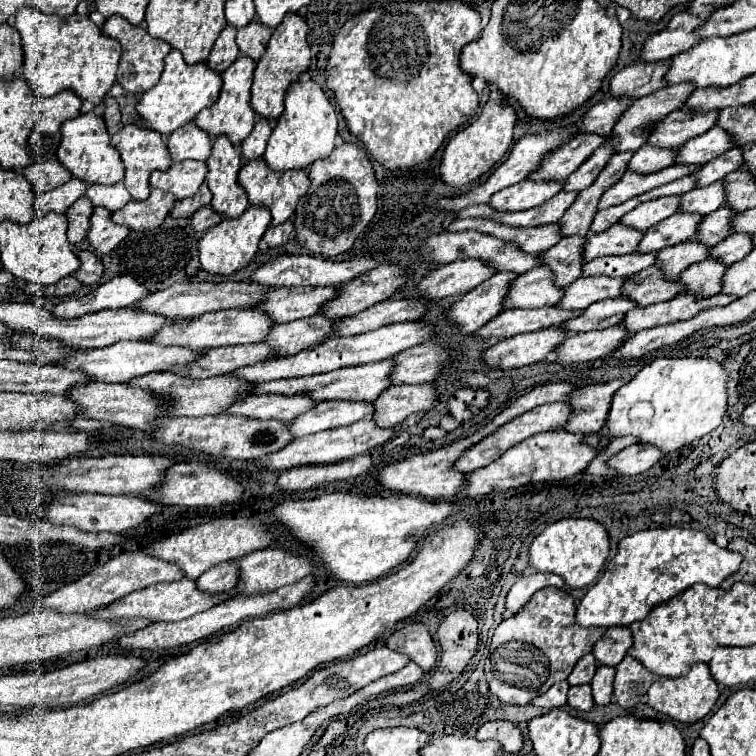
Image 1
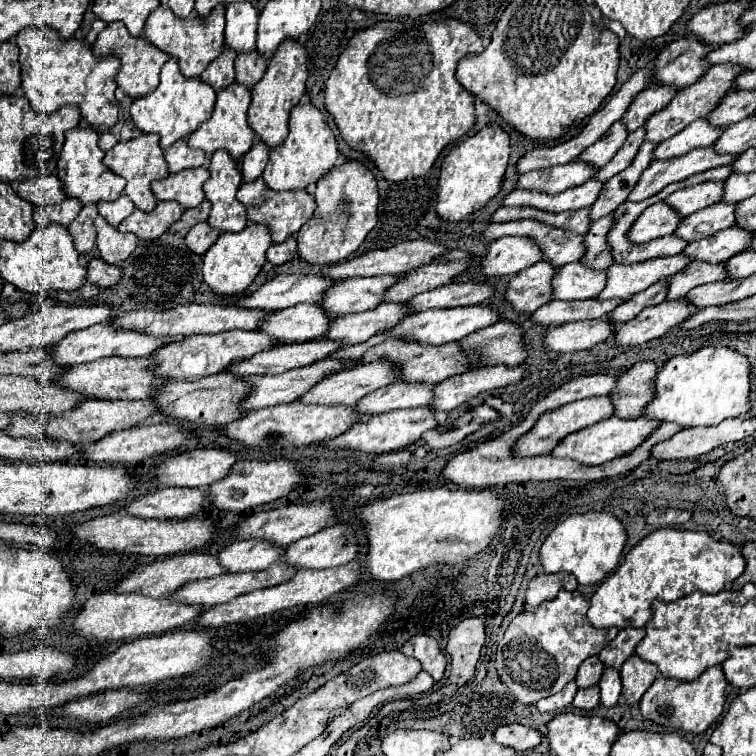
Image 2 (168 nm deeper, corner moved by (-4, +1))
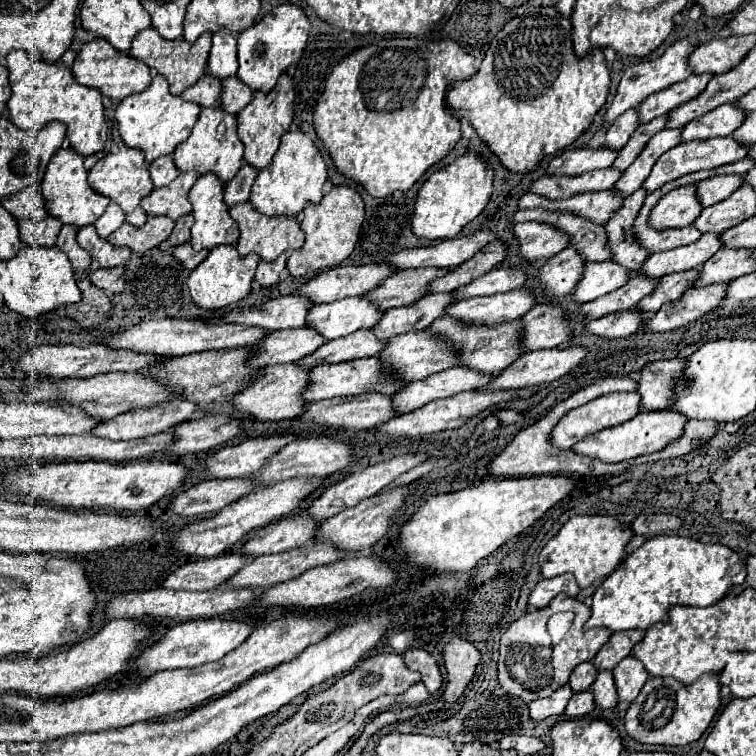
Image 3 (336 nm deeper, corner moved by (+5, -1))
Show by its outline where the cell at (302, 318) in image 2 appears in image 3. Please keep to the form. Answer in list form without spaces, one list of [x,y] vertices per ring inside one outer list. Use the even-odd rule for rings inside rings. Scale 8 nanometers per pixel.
[[[347,297],[333,303],[315,305],[309,311],[309,327],[327,339],[345,337],[359,329],[371,329],[383,317],[383,309],[375,307],[371,299]]]

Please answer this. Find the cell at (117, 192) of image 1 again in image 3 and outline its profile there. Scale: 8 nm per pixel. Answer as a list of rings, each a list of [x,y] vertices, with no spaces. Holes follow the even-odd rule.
[[[109,203],[107,211],[101,215],[101,219],[95,223],[97,233],[107,239],[113,231],[117,231],[121,225],[125,223],[125,215],[121,211],[121,207],[117,207],[117,203]]]

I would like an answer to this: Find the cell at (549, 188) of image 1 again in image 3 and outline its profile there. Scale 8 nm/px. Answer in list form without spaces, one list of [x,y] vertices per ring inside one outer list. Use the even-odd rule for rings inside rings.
[[[589,147],[567,149],[549,163],[547,173],[549,175],[553,175],[553,173],[581,175],[581,173],[593,171],[593,169],[607,169],[615,161],[615,155],[617,155],[617,151],[607,149],[607,147],[599,147],[599,149],[589,149]]]

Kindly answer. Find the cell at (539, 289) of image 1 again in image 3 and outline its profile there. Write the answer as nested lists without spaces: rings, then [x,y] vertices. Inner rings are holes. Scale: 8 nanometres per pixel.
[[[603,261],[603,263],[587,263],[583,279],[577,283],[573,295],[579,303],[593,301],[601,295],[607,295],[619,287],[623,287],[629,279],[629,269],[619,267],[619,263]]]

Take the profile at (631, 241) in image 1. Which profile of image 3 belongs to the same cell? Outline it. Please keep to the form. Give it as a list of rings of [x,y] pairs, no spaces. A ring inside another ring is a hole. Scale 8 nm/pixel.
[[[685,185],[667,193],[653,209],[649,221],[655,229],[675,229],[691,225],[701,211],[697,185]]]

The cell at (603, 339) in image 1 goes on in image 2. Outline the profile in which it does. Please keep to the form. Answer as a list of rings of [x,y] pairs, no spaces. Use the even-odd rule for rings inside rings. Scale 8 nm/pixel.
[[[684,299],[664,301],[656,307],[644,309],[638,317],[634,317],[632,321],[628,321],[624,325],[618,325],[614,329],[612,345],[632,347],[632,345],[640,345],[640,343],[646,343],[650,339],[662,337],[668,329],[680,325],[694,311],[696,309]]]

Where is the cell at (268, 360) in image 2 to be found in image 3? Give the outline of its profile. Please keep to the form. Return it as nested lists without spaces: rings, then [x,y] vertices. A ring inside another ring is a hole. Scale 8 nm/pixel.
[[[355,331],[343,339],[333,339],[319,347],[313,355],[307,355],[305,359],[297,361],[297,365],[309,365],[317,367],[321,363],[343,363],[343,361],[353,361],[361,357],[375,357],[379,351],[387,347],[387,341],[381,341],[375,337],[375,333],[369,331]]]

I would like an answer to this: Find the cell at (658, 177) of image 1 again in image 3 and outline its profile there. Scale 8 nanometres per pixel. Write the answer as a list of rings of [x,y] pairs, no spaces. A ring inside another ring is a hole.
[[[727,135],[727,137],[711,137],[711,139],[693,139],[693,141],[683,141],[679,143],[677,147],[673,147],[671,151],[663,153],[657,163],[653,165],[653,171],[651,175],[645,179],[643,187],[651,193],[655,191],[657,187],[673,181],[673,179],[679,179],[687,173],[693,173],[693,171],[701,171],[701,169],[713,169],[713,167],[719,167],[719,165],[727,165],[727,163],[735,163],[743,157],[747,157],[747,151],[751,149],[751,145],[743,145],[739,141],[733,139],[733,135]]]

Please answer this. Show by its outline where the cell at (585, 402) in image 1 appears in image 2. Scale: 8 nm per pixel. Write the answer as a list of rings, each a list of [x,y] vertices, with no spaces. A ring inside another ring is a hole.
[[[646,361],[636,363],[626,373],[616,379],[616,389],[608,395],[616,409],[618,419],[636,419],[642,415],[644,405],[652,399],[652,379],[658,371],[658,365]]]

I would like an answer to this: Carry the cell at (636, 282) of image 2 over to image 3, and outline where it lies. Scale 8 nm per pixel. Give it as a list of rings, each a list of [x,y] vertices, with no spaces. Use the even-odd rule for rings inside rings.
[[[703,233],[691,245],[653,253],[639,271],[631,271],[631,277],[639,275],[639,273],[645,273],[649,277],[663,277],[669,273],[695,269],[695,267],[703,265],[711,255],[715,255],[715,251],[719,251],[723,247],[723,243],[719,243],[719,239],[721,239],[721,233]]]

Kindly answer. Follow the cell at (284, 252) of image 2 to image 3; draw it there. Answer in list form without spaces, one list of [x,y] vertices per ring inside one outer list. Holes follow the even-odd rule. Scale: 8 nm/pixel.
[[[287,253],[279,255],[279,259],[277,259],[275,263],[265,263],[265,261],[261,261],[259,267],[257,267],[257,273],[255,273],[255,281],[257,281],[261,287],[273,287],[273,285],[277,285],[279,275],[281,275],[281,271],[285,269],[285,263],[287,263]]]

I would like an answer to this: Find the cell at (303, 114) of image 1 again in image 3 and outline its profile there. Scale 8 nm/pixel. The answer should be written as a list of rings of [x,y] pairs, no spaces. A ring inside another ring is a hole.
[[[287,131],[277,153],[273,155],[273,163],[267,169],[259,171],[249,201],[259,213],[267,217],[297,217],[307,203],[319,203],[323,199],[325,181],[327,167],[309,135],[301,131]]]

